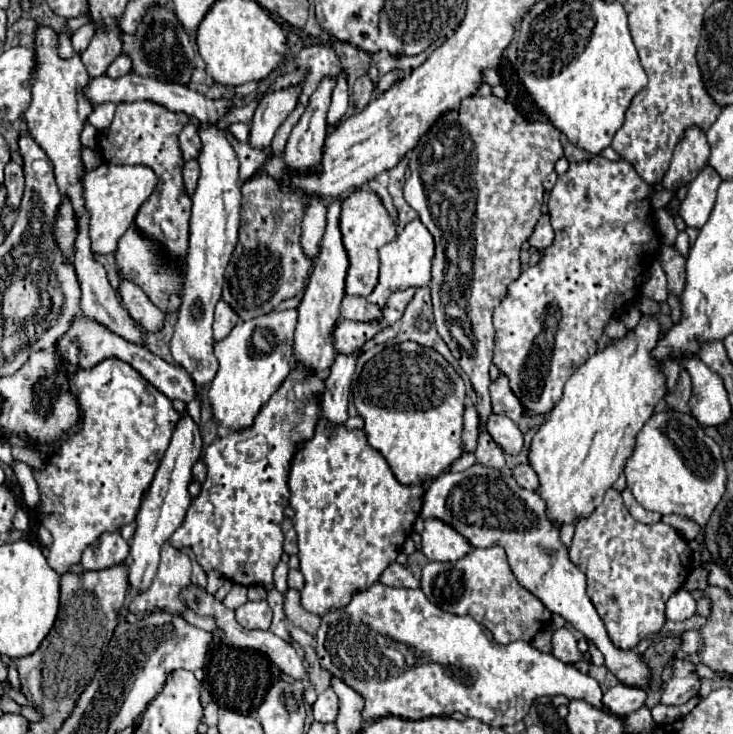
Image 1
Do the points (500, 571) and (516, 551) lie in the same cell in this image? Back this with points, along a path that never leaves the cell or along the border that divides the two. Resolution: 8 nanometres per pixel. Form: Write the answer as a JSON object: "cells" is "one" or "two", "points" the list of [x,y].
{"cells":"two","points":[[474,548],[489,548],[495,545],[502,547],[507,554],[507,561],[519,585],[535,595],[544,605]]}

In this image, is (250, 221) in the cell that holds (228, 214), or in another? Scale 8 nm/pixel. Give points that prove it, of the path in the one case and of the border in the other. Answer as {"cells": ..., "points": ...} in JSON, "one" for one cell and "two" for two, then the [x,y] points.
{"cells":"two","points":[[222,296],[225,271],[238,241],[241,222],[242,182]]}

